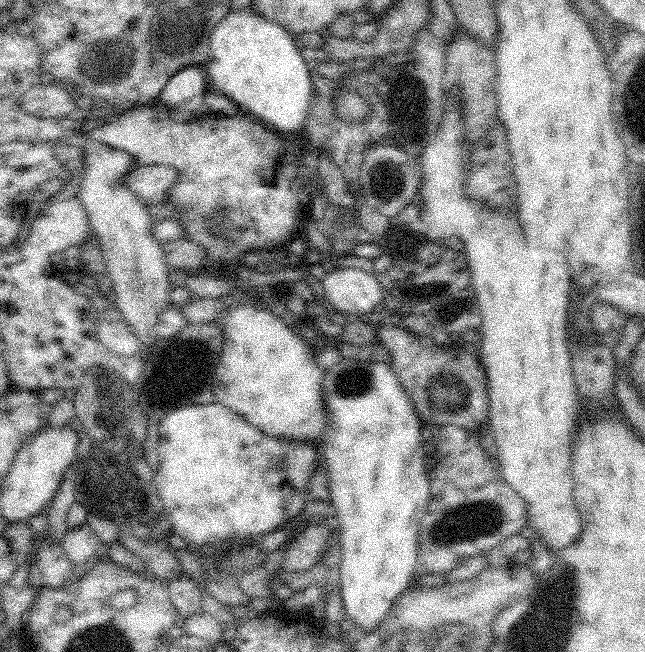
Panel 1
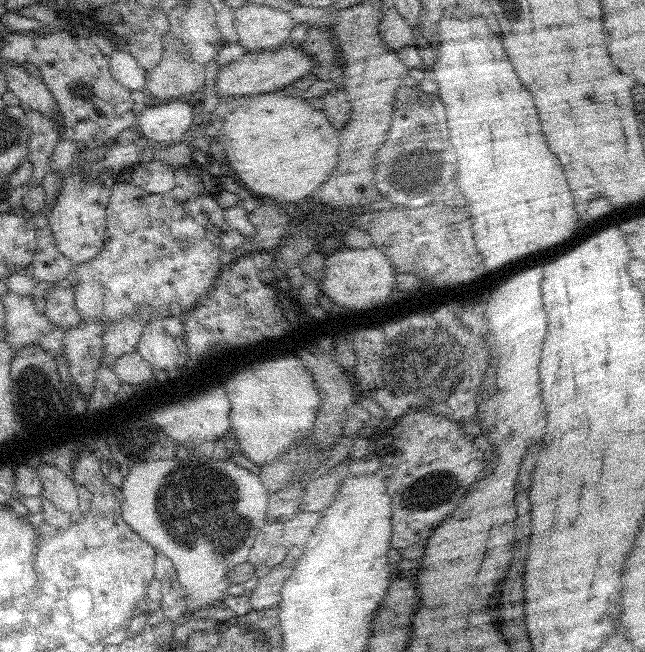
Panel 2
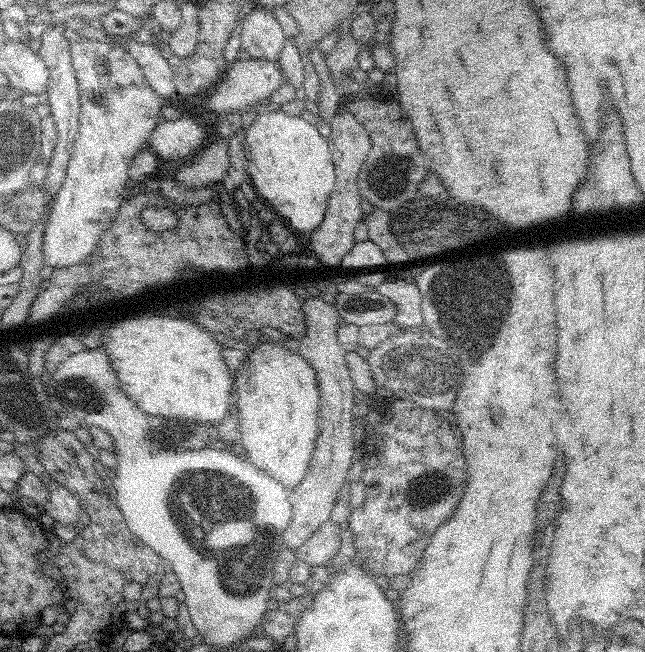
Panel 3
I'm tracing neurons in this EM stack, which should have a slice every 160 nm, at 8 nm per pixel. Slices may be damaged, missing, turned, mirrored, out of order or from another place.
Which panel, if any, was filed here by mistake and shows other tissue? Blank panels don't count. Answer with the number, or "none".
none

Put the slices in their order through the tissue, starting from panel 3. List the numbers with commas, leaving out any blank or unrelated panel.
3, 2, 1

